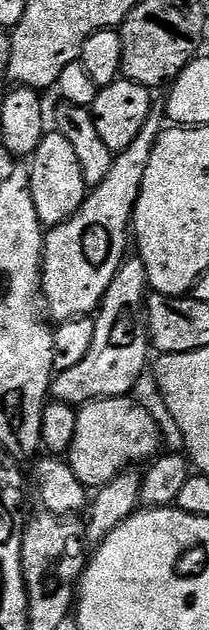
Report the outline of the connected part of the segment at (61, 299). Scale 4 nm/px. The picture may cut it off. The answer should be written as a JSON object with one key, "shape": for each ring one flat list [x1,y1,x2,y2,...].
{"shape":[[152,112,149,120,145,120,145,128,137,132,133,144,115,154,109,176,105,176,101,184,90,187,77,213,68,222,52,226,46,231,43,239,41,298,46,313,51,313,56,323,94,315,103,303,105,292,109,284,113,284,113,276,117,276,128,253,131,215,135,212,137,196,141,192,141,180,145,180,149,156,153,156,155,142,164,129,164,115]]}

